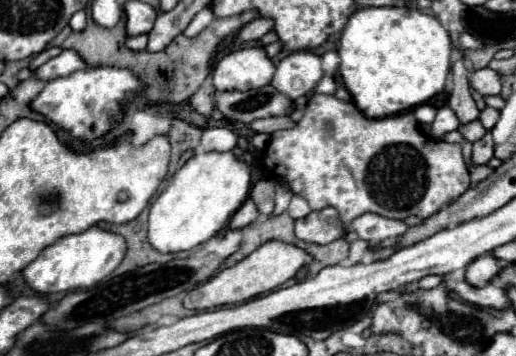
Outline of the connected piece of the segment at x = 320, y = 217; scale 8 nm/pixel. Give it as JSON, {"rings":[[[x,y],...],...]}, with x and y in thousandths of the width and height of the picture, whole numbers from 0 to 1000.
{"rings":[[[626,584],[618,596],[603,596],[599,607],[572,624],[576,669],[610,685],[638,685],[665,663],[665,624],[657,618],[657,596],[649,584]]]}

